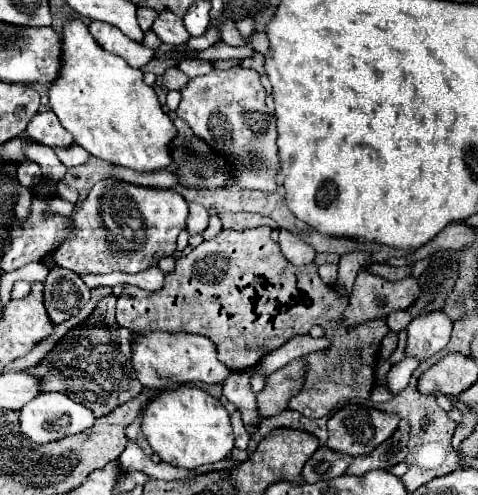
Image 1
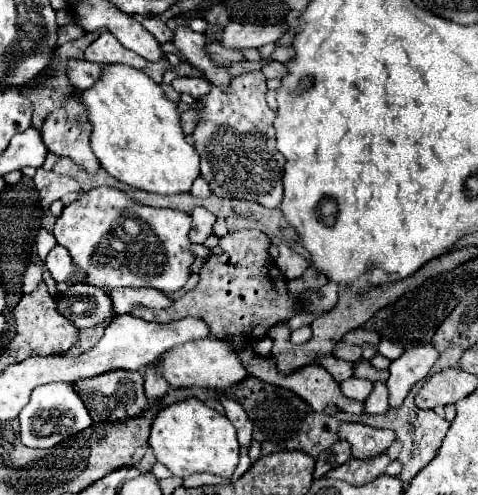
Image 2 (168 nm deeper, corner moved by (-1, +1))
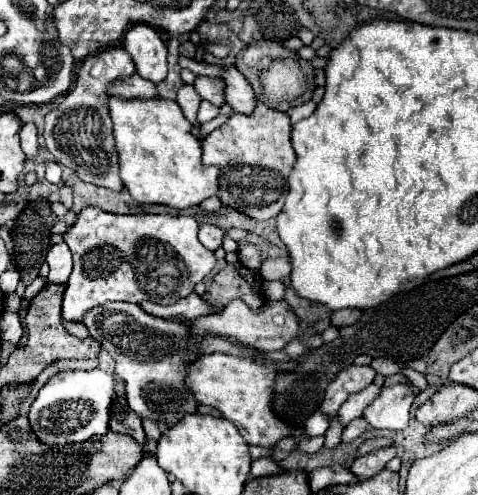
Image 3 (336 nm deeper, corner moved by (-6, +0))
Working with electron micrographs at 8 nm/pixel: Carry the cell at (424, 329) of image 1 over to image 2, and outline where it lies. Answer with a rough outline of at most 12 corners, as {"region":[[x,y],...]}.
{"region":[[433,343],[405,349],[389,367],[389,405],[399,407],[409,389],[439,359]]}

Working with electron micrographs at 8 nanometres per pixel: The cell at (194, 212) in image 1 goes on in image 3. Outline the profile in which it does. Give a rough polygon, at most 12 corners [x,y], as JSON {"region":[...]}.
{"region":[[202,224],[198,240],[208,250],[222,246],[224,230]]}

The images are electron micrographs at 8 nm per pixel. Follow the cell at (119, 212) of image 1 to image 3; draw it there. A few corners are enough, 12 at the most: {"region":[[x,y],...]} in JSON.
{"region":[[86,208],[62,304],[162,306],[216,264],[192,216]]}

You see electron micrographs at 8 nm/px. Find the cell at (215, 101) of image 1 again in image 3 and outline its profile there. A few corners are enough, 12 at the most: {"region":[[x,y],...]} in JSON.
{"region":[[258,102],[204,138],[218,198],[280,214],[296,162],[286,114]]}

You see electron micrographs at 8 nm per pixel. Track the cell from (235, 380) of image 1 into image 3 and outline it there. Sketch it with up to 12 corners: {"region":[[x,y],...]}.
{"region":[[272,458],[252,462],[252,476],[264,478],[280,474],[282,468]]}

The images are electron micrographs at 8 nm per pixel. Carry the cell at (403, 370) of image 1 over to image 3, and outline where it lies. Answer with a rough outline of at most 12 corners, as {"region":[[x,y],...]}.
{"region":[[352,420],[340,442],[352,442],[366,430],[366,422]]}

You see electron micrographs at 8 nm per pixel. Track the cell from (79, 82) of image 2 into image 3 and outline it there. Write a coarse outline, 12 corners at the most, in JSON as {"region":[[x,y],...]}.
{"region":[[144,78],[114,82],[110,94],[130,100],[158,96],[156,86]]}

